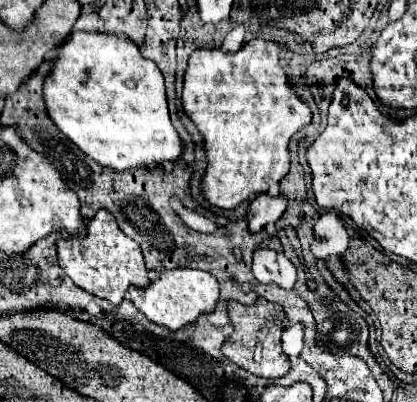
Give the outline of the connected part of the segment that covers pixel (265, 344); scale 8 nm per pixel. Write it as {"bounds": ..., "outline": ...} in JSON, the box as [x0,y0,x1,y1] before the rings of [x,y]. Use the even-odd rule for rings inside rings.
{"bounds":[221,299,289,379],"outline":[[[257,299],[257,303],[253,305],[229,301],[227,311],[233,325],[233,333],[221,347],[223,355],[253,375],[267,379],[283,377],[289,371],[289,357],[283,353],[281,347],[281,335],[285,331],[285,319],[287,319],[283,307],[279,303]]]}

